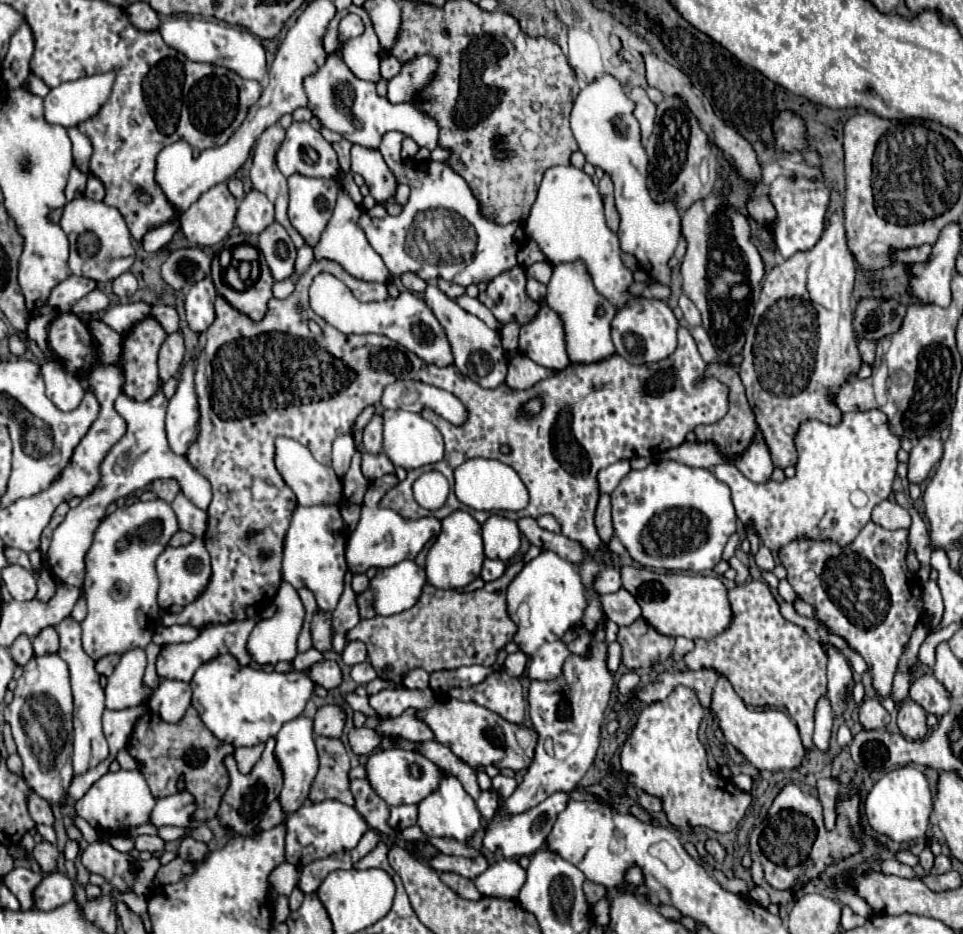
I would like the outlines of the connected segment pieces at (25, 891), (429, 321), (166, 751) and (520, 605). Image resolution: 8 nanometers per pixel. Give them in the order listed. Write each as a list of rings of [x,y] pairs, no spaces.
[[[14,868],[12,872],[8,872],[4,876],[4,884],[20,900],[22,910],[32,910],[32,906],[34,906],[32,890],[36,888],[36,884],[40,880],[42,880],[42,876],[32,872],[32,870],[28,870],[28,868]]]
[[[322,272],[310,286],[310,306],[320,318],[324,318],[328,324],[332,324],[344,334],[380,334],[408,348],[428,364],[436,366],[452,364],[452,352],[446,338],[446,330],[442,328],[434,312],[428,308],[428,304],[414,292],[404,290],[396,298],[364,304],[352,296],[352,292],[344,282],[340,282],[332,274]]]
[[[192,706],[188,708],[186,716],[176,724],[168,724],[156,712],[146,710],[136,722],[136,728],[126,748],[130,756],[140,764],[140,772],[146,778],[148,788],[156,798],[178,794],[180,790],[176,784],[178,778],[184,776],[184,784],[186,784],[184,790],[190,792],[196,802],[196,812],[192,820],[206,822],[218,814],[220,800],[230,784],[224,758],[232,754],[234,748],[230,744],[216,740],[216,736],[204,726],[204,722],[200,720],[198,712]]]
[[[542,552],[538,558],[530,560],[522,568],[522,572],[510,582],[510,586],[508,586],[508,616],[518,626],[518,630],[514,634],[514,644],[528,656],[526,674],[530,680],[548,682],[548,680],[556,680],[562,676],[564,662],[572,654],[568,650],[568,646],[562,642],[562,636],[584,618],[586,606],[588,606],[588,594],[586,594],[586,586],[582,582],[578,564],[572,564],[554,552]]]

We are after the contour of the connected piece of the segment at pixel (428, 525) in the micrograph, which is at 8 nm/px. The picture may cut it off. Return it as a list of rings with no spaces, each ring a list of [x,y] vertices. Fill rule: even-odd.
[[[386,474],[378,480],[372,480],[368,486],[368,492],[362,504],[360,522],[356,530],[350,534],[348,544],[346,544],[346,562],[352,574],[364,574],[368,568],[380,568],[380,570],[390,568],[406,558],[414,560],[416,554],[426,546],[426,542],[440,534],[440,520],[436,520],[434,516],[410,520],[390,508],[380,506],[380,498],[384,498],[384,494],[396,484],[398,484],[398,478],[394,474]]]

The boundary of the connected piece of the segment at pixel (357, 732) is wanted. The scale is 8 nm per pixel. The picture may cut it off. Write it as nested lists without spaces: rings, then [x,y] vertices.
[[[352,728],[348,732],[348,742],[350,742],[352,752],[358,756],[368,756],[374,750],[378,750],[378,746],[380,746],[378,734],[370,728]]]

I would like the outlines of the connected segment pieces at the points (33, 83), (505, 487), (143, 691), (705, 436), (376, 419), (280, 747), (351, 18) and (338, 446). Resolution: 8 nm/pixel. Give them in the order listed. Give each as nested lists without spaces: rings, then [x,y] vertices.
[[[30,74],[30,78],[28,78],[28,90],[32,92],[32,94],[36,94],[36,96],[40,96],[40,98],[44,98],[48,92],[50,92],[50,88],[40,80],[40,78],[36,78],[36,76],[32,76]]]
[[[472,458],[466,460],[462,466],[456,468],[454,472],[454,492],[456,498],[474,508],[474,510],[522,510],[528,504],[528,490],[520,476],[504,462],[500,460],[486,460],[486,458]]]
[[[134,648],[122,654],[118,666],[106,684],[106,708],[108,710],[124,710],[132,706],[140,706],[148,698],[148,688],[144,688],[142,676],[146,668],[146,652],[142,648]]]
[[[716,362],[716,364],[708,364],[708,370],[706,370],[706,376],[714,376],[718,378],[720,382],[724,382],[728,388],[730,388],[730,410],[728,414],[718,420],[716,424],[706,424],[706,426],[698,426],[694,432],[696,432],[696,438],[700,442],[714,442],[722,454],[726,454],[728,458],[738,458],[752,442],[754,438],[754,432],[758,430],[758,424],[756,424],[756,416],[754,416],[754,410],[750,408],[748,400],[746,400],[746,390],[744,390],[744,384],[738,376],[738,372],[724,364],[724,362]]]
[[[376,412],[372,416],[372,420],[366,424],[364,428],[364,448],[370,452],[370,454],[376,454],[382,450],[382,414]]]
[[[298,716],[286,722],[276,734],[276,758],[280,760],[280,768],[284,772],[284,788],[280,792],[280,804],[286,816],[294,814],[304,800],[308,798],[308,790],[318,772],[318,754],[314,746],[314,720],[306,716]]]
[[[348,14],[342,18],[338,30],[340,30],[340,40],[348,40],[350,36],[358,36],[360,32],[364,32],[364,24],[362,24],[360,16]]]
[[[342,434],[334,440],[334,448],[332,448],[332,466],[336,470],[338,476],[344,476],[346,470],[350,468],[350,460],[354,456],[356,448],[354,448],[354,438],[352,434]]]

